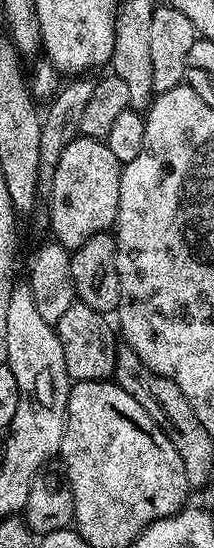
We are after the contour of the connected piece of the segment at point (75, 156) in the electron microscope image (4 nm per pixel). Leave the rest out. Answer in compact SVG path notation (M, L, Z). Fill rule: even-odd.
M78 137L63 149L59 165L55 165L53 182L47 187L48 230L53 231L52 238L56 242L76 249L95 237L95 233L109 231L116 224L122 166L115 153L99 139Z

